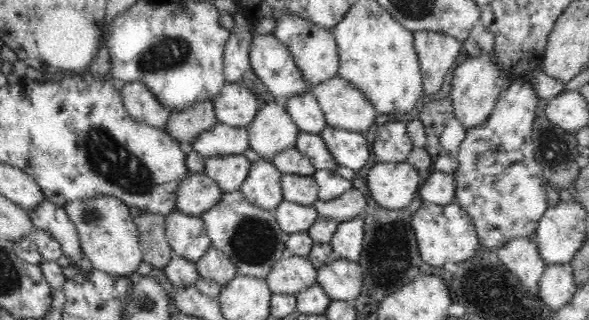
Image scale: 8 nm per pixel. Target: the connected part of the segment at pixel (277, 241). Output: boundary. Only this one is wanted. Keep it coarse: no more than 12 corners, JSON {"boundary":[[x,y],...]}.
{"boundary":[[240,190],[201,220],[240,275],[265,278],[286,256],[275,212]]}

